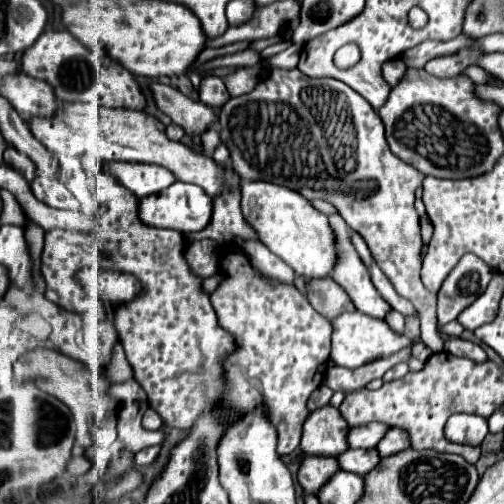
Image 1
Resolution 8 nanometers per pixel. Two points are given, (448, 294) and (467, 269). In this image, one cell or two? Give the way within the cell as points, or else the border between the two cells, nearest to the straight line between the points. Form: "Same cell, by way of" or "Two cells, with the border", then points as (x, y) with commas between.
Same cell, by way of (450, 288), (458, 273)

